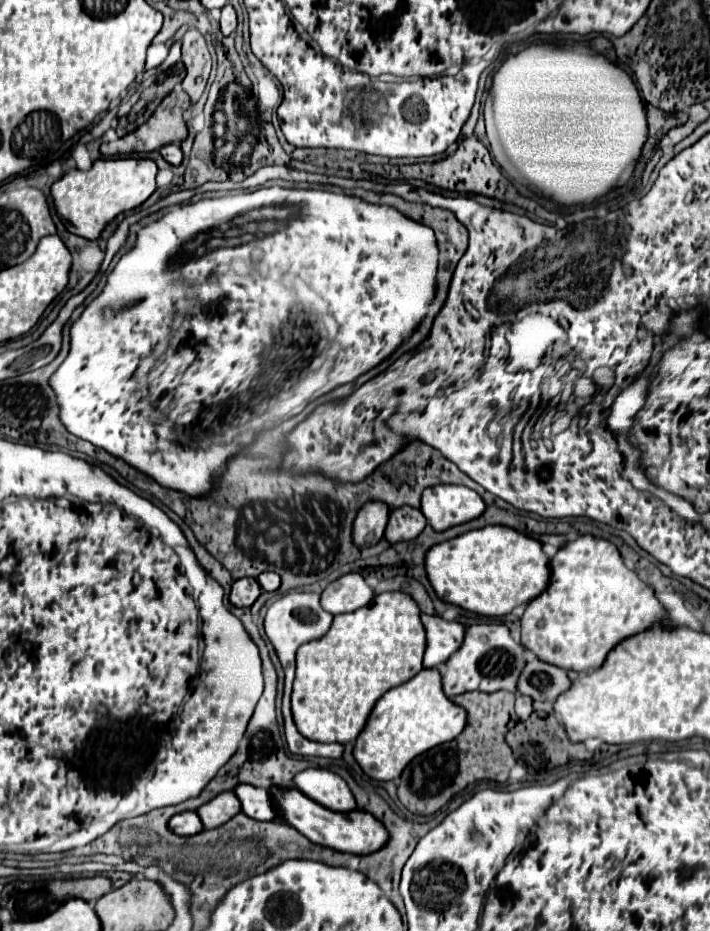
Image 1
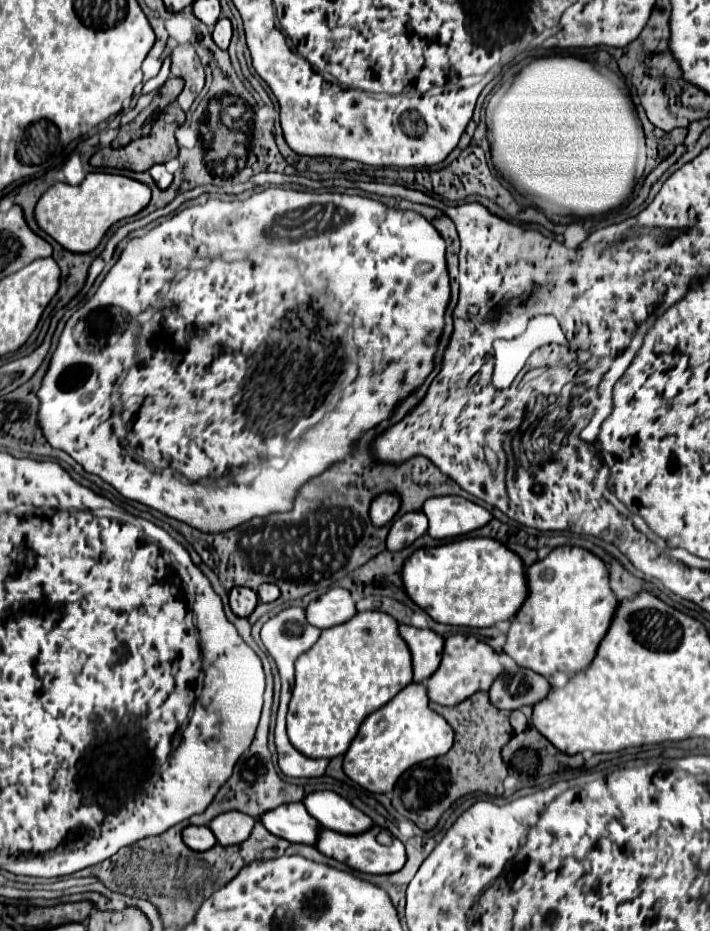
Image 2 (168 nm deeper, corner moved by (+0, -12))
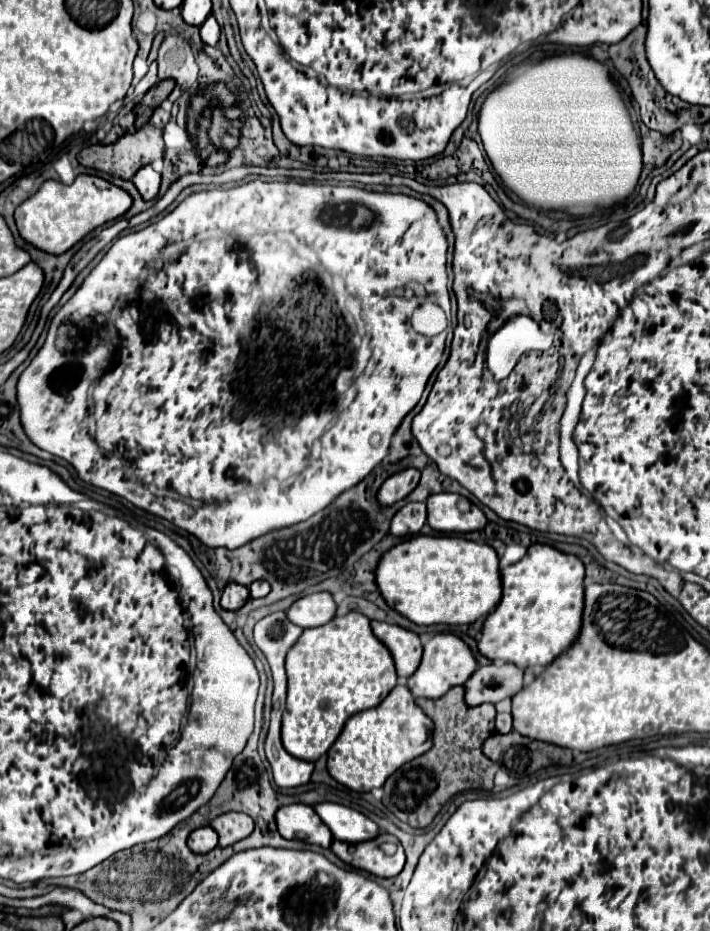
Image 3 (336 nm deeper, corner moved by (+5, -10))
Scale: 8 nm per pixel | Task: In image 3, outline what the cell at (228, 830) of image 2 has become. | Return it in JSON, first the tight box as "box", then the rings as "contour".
{"box":[211,812,253,848],"contour":[[[227,812],[217,816],[211,826],[219,834],[219,846],[227,848],[253,832],[253,820],[243,812]]]}

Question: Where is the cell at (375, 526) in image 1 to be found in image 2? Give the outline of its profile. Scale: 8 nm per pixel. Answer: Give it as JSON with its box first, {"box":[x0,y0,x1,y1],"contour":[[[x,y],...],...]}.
{"box":[370,494,400,528],"contour":[[[390,494],[378,496],[372,502],[372,506],[370,506],[370,520],[372,520],[372,524],[378,526],[378,528],[386,526],[394,518],[394,514],[398,512],[398,508],[400,508],[398,496],[390,496]]]}

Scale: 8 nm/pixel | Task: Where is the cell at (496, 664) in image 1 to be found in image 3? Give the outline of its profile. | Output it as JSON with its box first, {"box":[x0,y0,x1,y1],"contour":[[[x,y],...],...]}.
{"box":[407,634,477,698],"contour":[[[435,634],[425,646],[423,646],[423,658],[419,668],[413,672],[413,676],[407,678],[407,688],[411,690],[411,694],[417,696],[425,696],[425,698],[441,698],[441,694],[445,694],[445,690],[465,684],[465,680],[469,678],[469,674],[473,674],[473,670],[477,668],[477,662],[471,654],[471,648],[457,638],[455,634]]]}

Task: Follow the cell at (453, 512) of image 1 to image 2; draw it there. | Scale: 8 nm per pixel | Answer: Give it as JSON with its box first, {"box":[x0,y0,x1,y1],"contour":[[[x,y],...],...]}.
{"box":[422,496,492,540],"contour":[[[460,496],[430,498],[422,512],[428,518],[428,534],[436,540],[464,536],[492,520],[492,514],[486,508]]]}

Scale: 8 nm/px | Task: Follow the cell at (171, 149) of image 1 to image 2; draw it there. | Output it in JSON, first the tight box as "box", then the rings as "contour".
{"box":[150,164,172,190],"contour":[[[156,164],[156,166],[152,166],[150,168],[150,174],[152,174],[152,178],[156,180],[156,184],[164,190],[164,188],[168,188],[170,184],[172,184],[172,174],[166,170],[166,166],[164,164]]]}

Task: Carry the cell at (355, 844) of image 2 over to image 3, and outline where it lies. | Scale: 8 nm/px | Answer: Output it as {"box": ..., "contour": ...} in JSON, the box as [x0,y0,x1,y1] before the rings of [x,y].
{"box":[331,834,405,876],"contour":[[[379,834],[375,840],[369,842],[361,842],[361,844],[351,844],[351,842],[341,842],[341,840],[333,840],[331,850],[347,864],[351,864],[353,868],[365,870],[373,876],[397,876],[403,870],[405,864],[405,854],[403,858],[391,858],[381,850],[381,844],[385,842],[393,842],[399,844],[399,840],[391,834]]]}

